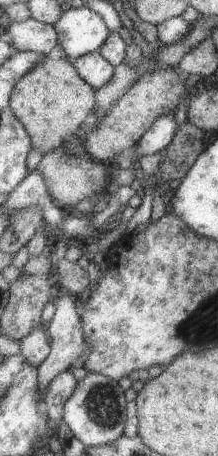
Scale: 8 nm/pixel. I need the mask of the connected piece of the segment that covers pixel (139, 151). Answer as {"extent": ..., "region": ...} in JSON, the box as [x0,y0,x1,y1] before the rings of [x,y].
{"extent":[133,113,178,165],"region":[[[165,113],[161,115],[153,127],[145,133],[135,146],[135,152],[133,153],[133,163],[139,165],[136,159],[142,156],[153,155],[161,149],[169,147],[171,141],[177,133],[178,126],[175,121],[175,113]]]}

